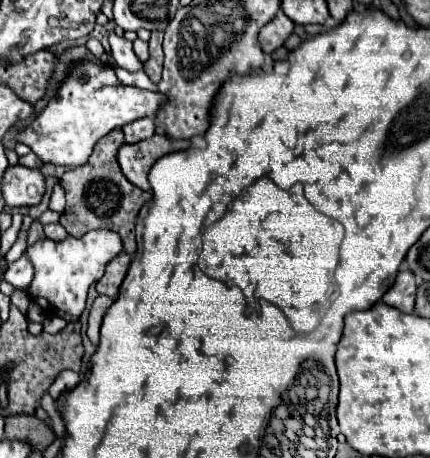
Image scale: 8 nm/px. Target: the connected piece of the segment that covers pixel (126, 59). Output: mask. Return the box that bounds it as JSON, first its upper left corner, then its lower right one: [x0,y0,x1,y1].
[109,31,143,71]

